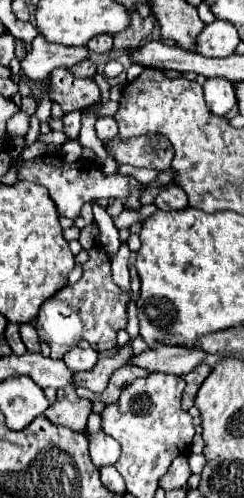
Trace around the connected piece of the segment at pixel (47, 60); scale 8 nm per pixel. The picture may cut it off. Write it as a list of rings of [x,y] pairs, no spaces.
[[[38,34],[28,48],[28,54],[20,62],[20,70],[28,80],[44,82],[54,68],[70,68],[86,56],[86,48],[68,48],[62,44],[54,44]]]

